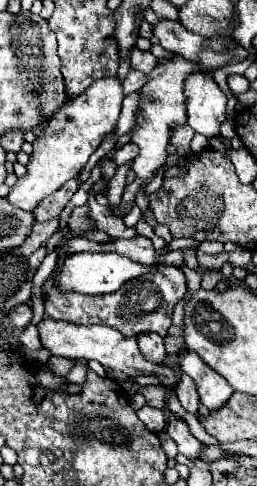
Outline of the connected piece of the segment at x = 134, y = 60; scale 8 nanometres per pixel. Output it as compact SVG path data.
M132 47L130 51L132 51L130 53L130 65L132 65L132 69L136 69L140 73L150 73L152 67L156 65L156 57L150 51L140 51L136 47Z

